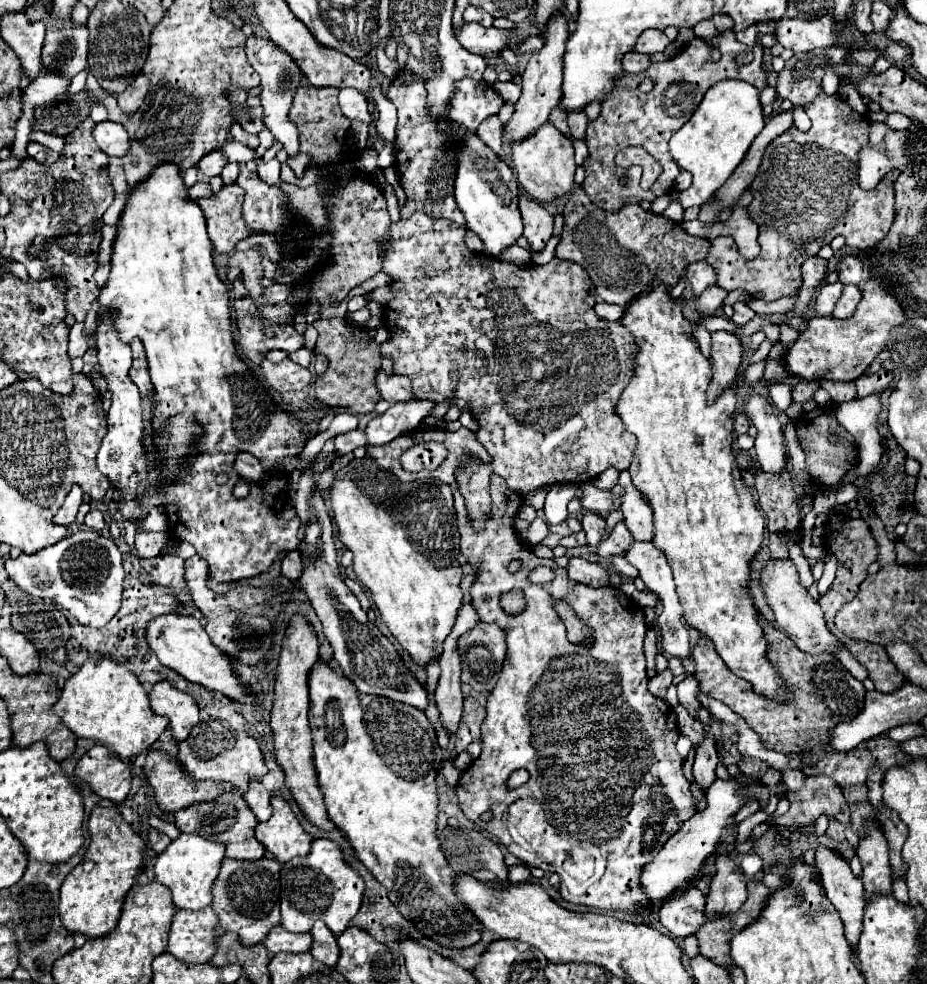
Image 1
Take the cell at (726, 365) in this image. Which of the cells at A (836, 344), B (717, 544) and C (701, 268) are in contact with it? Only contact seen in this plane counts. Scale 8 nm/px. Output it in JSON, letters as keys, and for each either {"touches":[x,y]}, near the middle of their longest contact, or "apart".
{"A":"apart","B":{"touches":[709,385]},"C":"apart"}

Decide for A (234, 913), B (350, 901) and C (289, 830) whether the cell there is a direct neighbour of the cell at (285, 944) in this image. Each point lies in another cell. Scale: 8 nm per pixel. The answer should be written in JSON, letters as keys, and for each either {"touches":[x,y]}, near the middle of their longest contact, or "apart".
{"A":{"touches":[268,931]},"B":{"touches":[293,932]},"C":"apart"}

